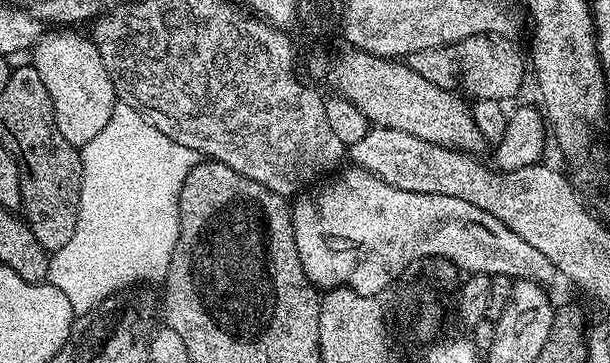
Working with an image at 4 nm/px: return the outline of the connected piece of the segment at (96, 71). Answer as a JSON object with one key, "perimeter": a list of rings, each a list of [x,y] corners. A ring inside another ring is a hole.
{"perimeter":[[[77,31],[46,32],[31,50],[31,64],[39,71],[39,79],[43,79],[43,87],[47,87],[47,95],[51,95],[51,103],[55,111],[55,123],[67,139],[67,143],[84,147],[107,127],[107,119],[111,119],[111,111],[118,105],[117,92],[111,83],[111,75],[107,75],[107,67],[103,67],[103,59],[96,45],[88,36],[80,37]]]}

